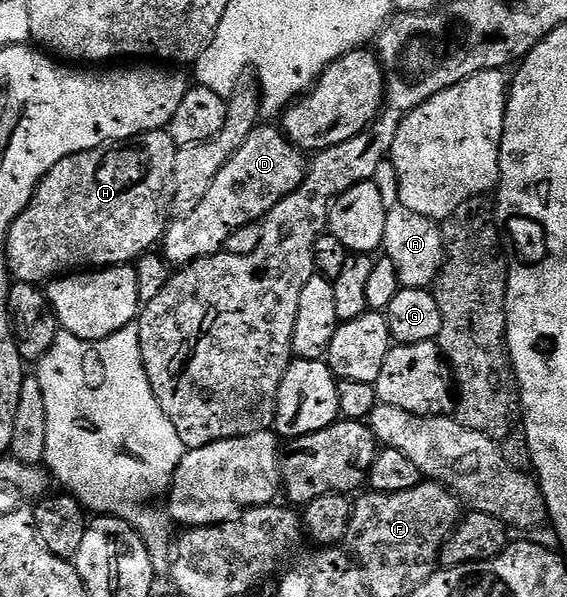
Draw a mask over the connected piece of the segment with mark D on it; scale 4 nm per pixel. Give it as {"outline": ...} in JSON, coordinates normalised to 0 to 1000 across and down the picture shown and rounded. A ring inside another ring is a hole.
{"outline":[[[478,206],[451,209],[439,233],[425,240],[411,266],[390,280],[390,293],[376,300],[376,313],[369,313],[362,333],[354,333],[354,347],[325,363],[309,363],[296,375],[284,405],[287,432],[303,447],[321,447],[388,422],[411,387],[462,372],[471,357],[481,353],[496,333],[503,333],[503,327],[524,320],[541,295],[543,275],[536,251],[522,246],[499,224],[497,214],[485,211],[483,216]]]}

